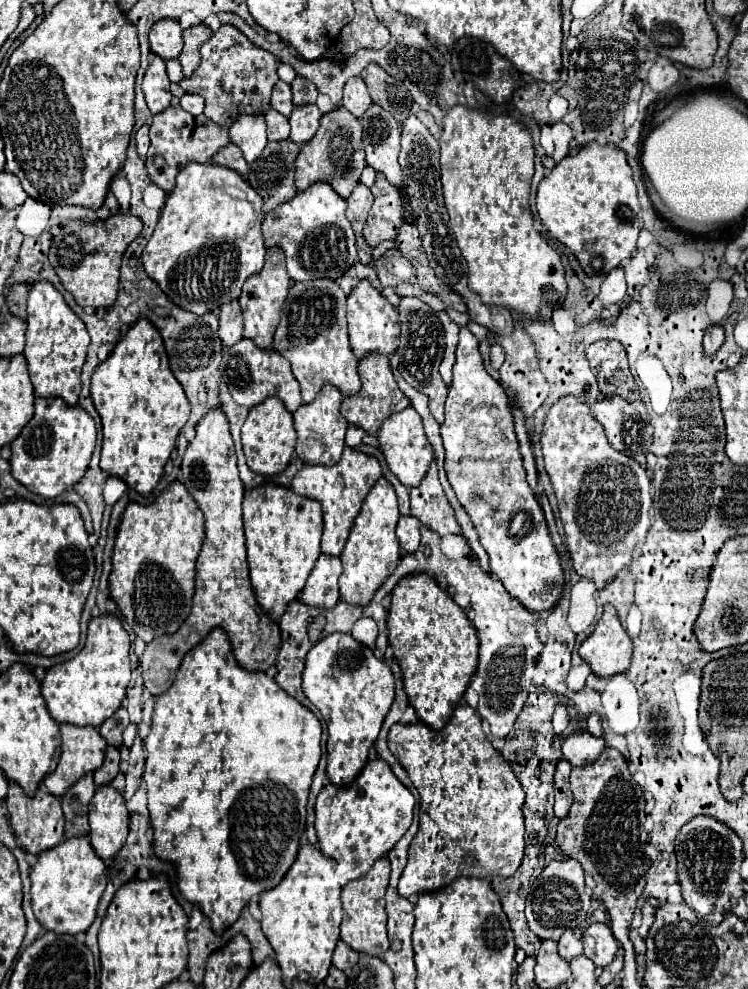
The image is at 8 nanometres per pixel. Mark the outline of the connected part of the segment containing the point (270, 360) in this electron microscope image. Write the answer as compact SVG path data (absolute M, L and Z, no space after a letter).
M242 339L234 347L224 351L220 373L230 389L232 399L248 409L256 407L266 397L278 397L290 413L294 413L302 405L300 385L290 371L290 363L274 349L260 349L250 339Z

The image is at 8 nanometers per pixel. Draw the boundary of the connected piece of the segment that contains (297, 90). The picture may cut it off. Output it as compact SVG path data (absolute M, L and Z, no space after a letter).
M296 77L292 81L292 93L294 93L294 105L308 105L308 103L316 103L318 97L318 89L314 83L306 81L304 77Z

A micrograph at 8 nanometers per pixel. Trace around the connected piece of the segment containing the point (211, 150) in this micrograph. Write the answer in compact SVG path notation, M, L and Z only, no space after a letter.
M180 105L168 107L162 113L154 115L154 121L150 125L150 149L148 149L148 159L146 159L146 169L148 177L152 183L156 183L160 189L170 193L174 189L174 179L176 175L190 163L210 163L214 153L222 149L224 145L230 145L230 135L228 127L214 125L212 119L206 115L192 117L188 111L184 111Z

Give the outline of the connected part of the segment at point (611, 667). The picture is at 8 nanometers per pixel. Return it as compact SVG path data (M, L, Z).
M604 605L604 613L592 635L580 645L580 657L592 667L594 675L612 677L630 667L632 651L632 639L620 625L616 609L612 605Z

